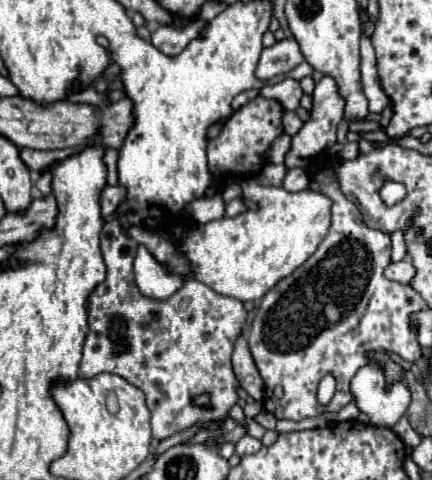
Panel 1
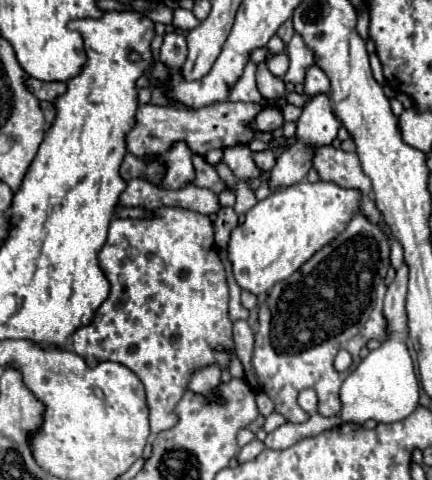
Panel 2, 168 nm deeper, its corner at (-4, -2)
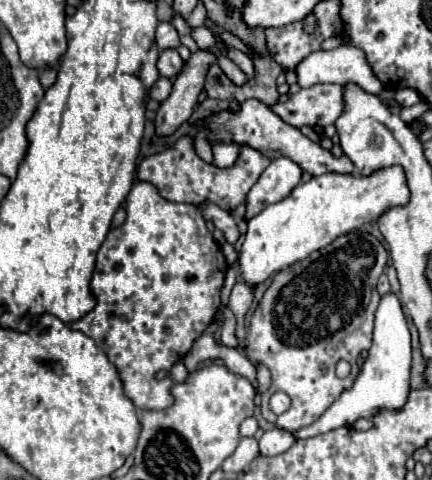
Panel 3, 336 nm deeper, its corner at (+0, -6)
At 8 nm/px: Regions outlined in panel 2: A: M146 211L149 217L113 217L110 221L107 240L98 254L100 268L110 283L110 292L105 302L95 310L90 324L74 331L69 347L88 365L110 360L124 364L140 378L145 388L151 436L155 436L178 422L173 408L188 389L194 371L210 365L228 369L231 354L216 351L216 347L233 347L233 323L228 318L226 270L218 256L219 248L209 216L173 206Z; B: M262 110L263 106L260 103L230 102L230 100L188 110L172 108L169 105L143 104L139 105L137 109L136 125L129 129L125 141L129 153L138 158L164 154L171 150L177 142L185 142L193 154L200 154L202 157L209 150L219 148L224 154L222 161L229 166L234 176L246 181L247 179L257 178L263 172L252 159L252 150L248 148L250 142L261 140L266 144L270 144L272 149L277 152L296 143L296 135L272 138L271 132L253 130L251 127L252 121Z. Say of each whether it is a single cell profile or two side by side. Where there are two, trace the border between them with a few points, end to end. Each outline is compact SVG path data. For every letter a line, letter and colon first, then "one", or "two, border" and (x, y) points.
A: one
B: two, border (247, 145), (237, 144), (226, 147), (223, 151)

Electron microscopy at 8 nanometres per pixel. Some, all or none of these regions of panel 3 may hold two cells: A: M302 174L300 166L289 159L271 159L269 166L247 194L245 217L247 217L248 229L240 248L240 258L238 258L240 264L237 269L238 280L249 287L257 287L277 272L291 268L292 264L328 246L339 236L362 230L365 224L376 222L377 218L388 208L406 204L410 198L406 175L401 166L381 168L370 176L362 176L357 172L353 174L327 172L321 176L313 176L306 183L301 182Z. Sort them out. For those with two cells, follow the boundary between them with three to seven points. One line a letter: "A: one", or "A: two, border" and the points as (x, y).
A: two, border (301, 183), (298, 183), (281, 199), (266, 205), (247, 219)

